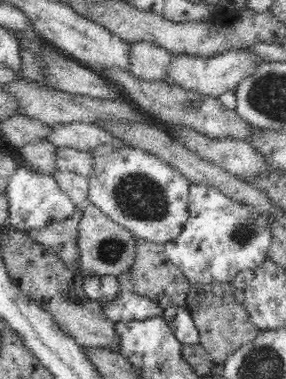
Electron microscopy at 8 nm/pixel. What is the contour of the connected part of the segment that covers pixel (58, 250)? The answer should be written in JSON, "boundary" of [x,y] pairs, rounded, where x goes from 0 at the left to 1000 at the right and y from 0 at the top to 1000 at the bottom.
{"boundary":[[[262,551],[262,562],[231,580],[185,586],[143,607],[105,607],[98,620],[157,654],[178,660],[210,678],[210,686],[234,702],[276,723],[283,702],[276,702],[276,652],[273,612],[276,588],[287,575],[287,559]]]}

